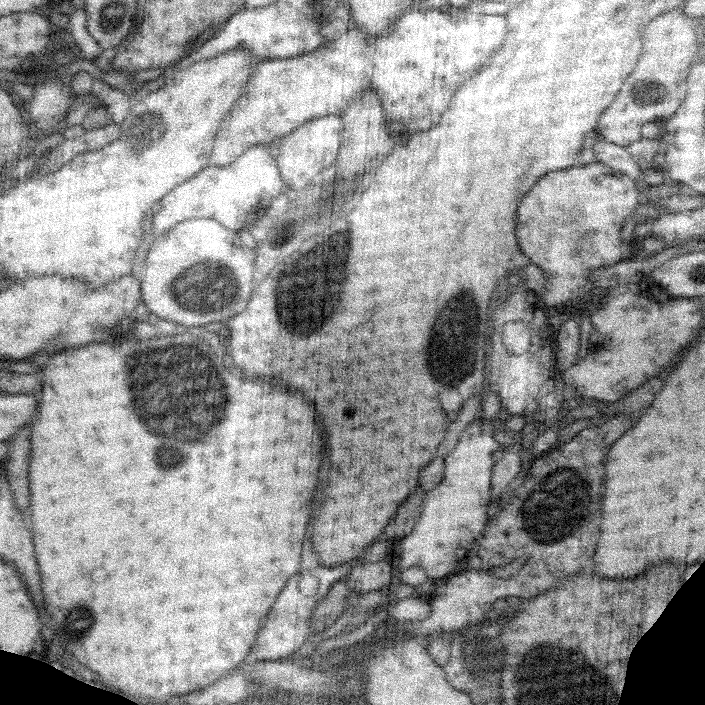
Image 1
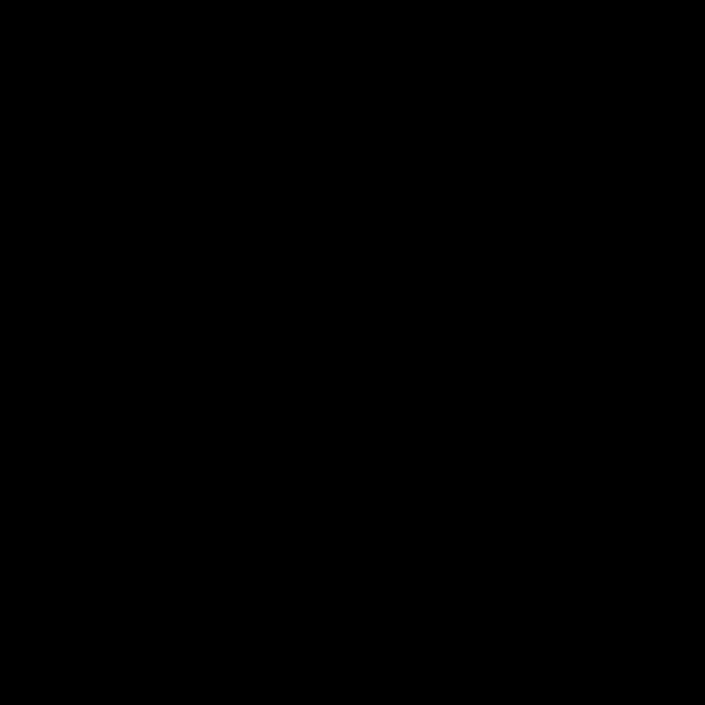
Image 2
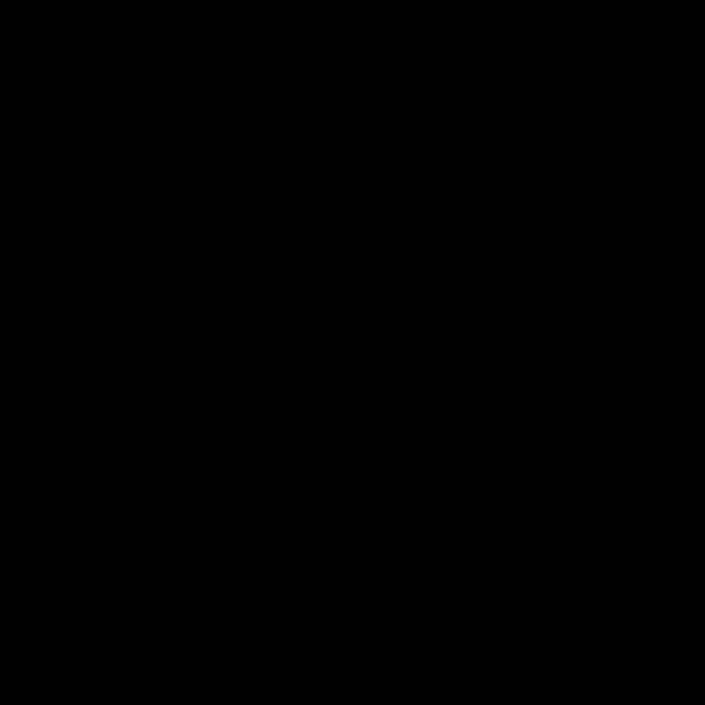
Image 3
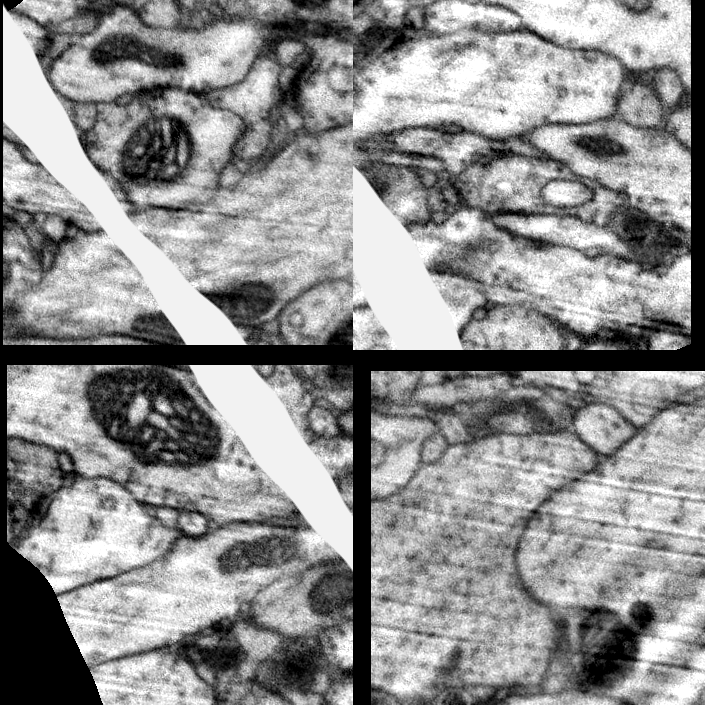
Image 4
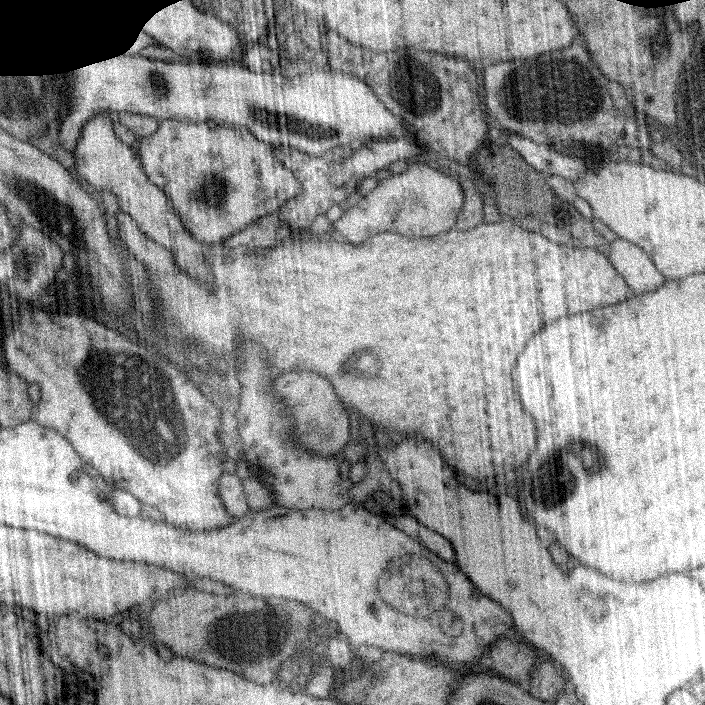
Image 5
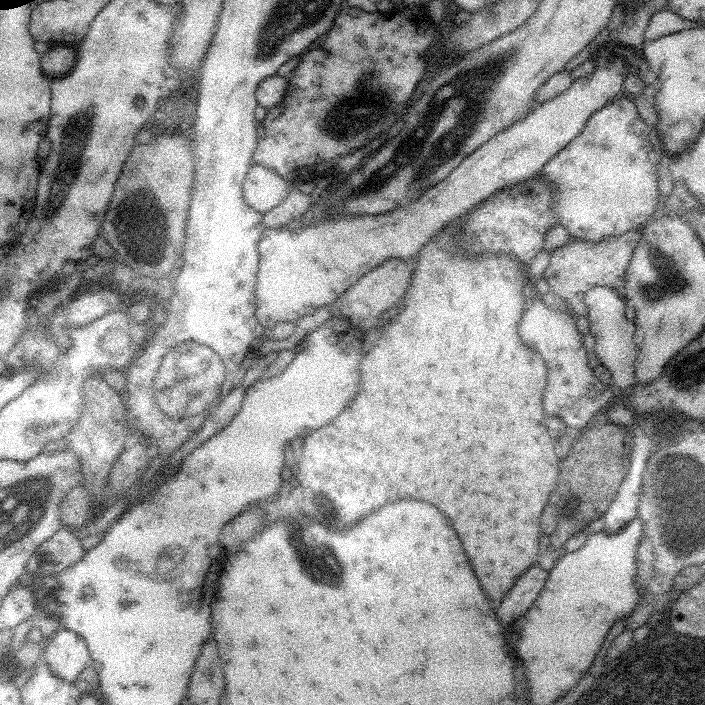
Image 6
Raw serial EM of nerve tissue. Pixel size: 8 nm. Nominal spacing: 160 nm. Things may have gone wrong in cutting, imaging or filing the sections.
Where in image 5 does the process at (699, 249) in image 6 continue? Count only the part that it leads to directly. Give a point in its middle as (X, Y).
(322, 111)

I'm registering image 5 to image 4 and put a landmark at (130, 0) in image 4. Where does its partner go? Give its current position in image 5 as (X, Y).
(235, 42)

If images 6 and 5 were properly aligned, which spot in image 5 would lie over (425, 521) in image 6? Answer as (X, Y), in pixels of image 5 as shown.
(556, 351)

